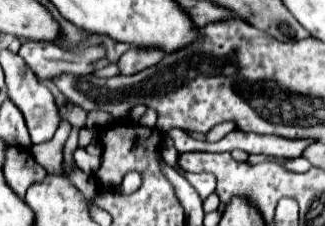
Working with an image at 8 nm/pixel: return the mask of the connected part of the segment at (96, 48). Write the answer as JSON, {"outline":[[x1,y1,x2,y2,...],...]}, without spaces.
{"outline":[[27,41,21,45,19,55,41,79,51,79,61,73,91,75,95,73,93,63,105,57,105,45,101,43,69,51,51,41]]}

